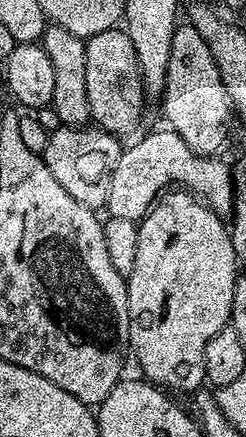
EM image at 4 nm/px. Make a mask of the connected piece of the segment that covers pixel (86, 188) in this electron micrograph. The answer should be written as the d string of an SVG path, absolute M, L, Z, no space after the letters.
M61 125L47 134L46 140L48 142L42 148L42 156L54 179L58 179L58 183L62 183L62 187L78 199L78 203L97 211L103 210L108 203L114 167L118 167L122 152L121 138L99 127Z

